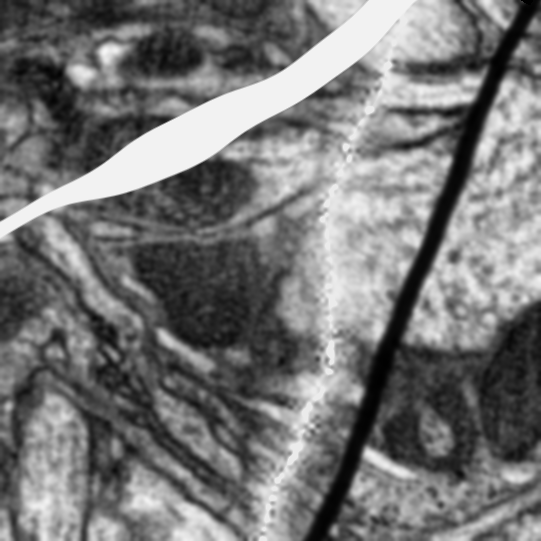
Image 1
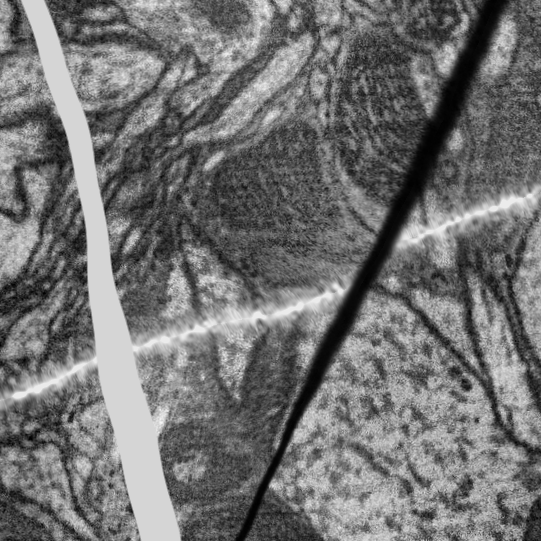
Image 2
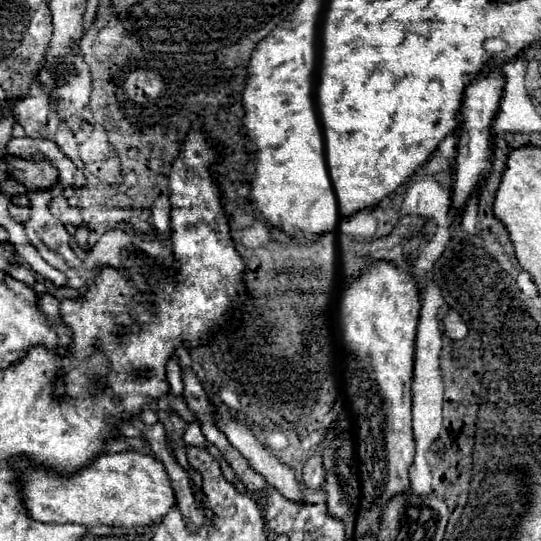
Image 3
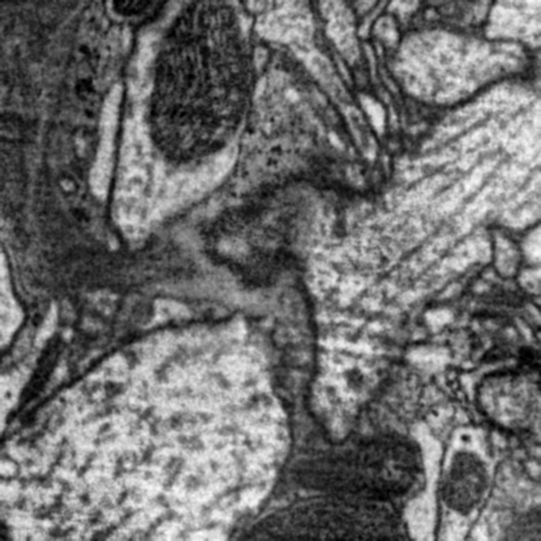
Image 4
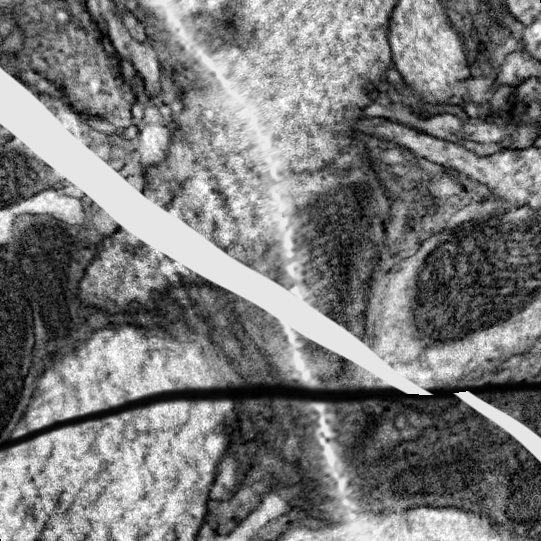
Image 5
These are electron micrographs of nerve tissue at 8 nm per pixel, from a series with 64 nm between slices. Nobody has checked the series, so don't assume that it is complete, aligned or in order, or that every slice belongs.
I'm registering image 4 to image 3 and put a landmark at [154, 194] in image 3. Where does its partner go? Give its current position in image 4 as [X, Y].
[390, 361]

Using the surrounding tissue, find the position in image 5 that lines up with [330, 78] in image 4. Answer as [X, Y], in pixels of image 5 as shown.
[443, 151]

